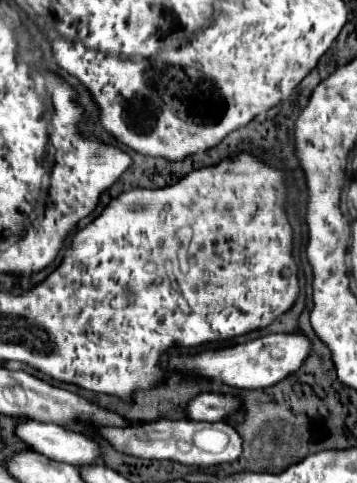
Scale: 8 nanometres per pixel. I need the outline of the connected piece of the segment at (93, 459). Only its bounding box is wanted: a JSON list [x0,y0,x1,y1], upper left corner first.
[15,417,101,467]

